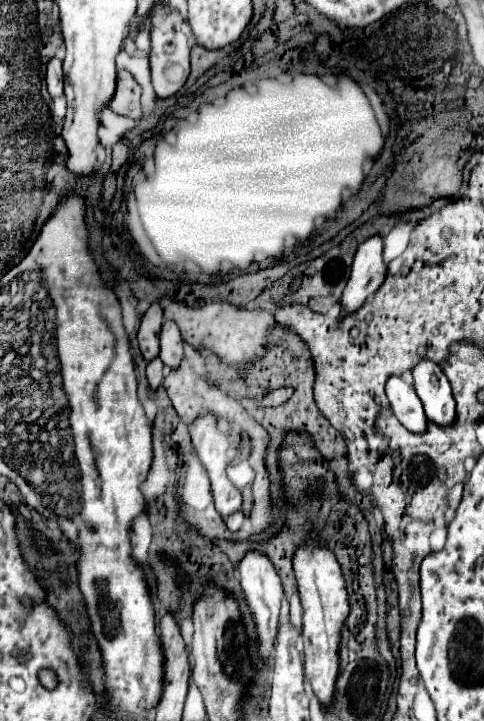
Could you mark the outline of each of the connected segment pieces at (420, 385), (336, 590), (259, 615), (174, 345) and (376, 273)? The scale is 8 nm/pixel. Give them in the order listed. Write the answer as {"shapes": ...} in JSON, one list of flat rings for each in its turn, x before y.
{"shapes":[[[420,361,412,375,426,417,436,425,452,425,456,421,456,401,442,369,432,361]],[[312,541,310,545,302,545,302,549,294,555,294,573,298,579,298,591,300,601,304,607,304,653,306,653,306,665,304,671,308,673,308,679,312,683,314,695,322,705,330,705,334,697,334,685,338,677,338,643,340,643,340,629,344,627,344,621,350,613,348,595,344,577,340,571,340,565,320,541]],[[250,551,242,559,242,563,238,565,238,575,240,575,240,585,242,585,242,591,244,591,244,599,248,603,248,609,252,613,254,625,256,625,258,655,260,655,262,661,268,661,272,657,272,651,274,651,274,639,278,635,278,613,280,613,280,607,282,607,282,597,284,597,278,573,276,573,274,565,268,561,266,555]],[[164,321,160,331,160,359,170,369,178,369,184,357,184,341,174,321]],[[378,235,366,239,358,247,354,263,352,263,350,279,342,291,340,301,338,301,338,305,340,305,338,321,352,315,354,311,358,311,364,305,364,301,368,299,368,295,378,291,378,287,382,285,382,281,386,277,382,247,384,245]]]}

